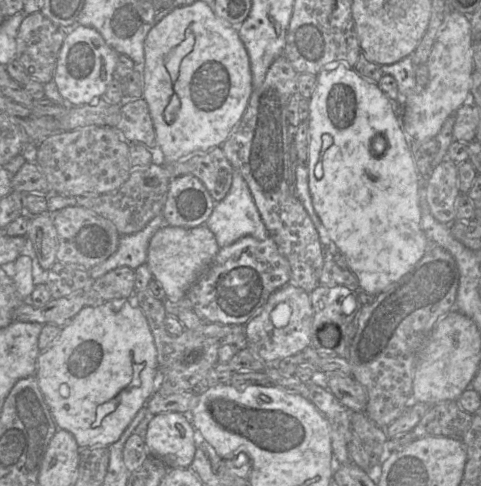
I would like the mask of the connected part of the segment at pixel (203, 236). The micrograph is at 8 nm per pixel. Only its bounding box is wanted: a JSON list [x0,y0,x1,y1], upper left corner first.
[147,224,219,301]

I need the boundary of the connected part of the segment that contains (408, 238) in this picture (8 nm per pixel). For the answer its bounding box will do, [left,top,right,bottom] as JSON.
[308,63,430,295]

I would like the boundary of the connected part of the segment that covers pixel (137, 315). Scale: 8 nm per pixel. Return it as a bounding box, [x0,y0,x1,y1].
[35,299,158,448]

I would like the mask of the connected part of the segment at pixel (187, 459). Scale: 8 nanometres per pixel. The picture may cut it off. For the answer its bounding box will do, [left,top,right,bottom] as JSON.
[145,413,197,468]

